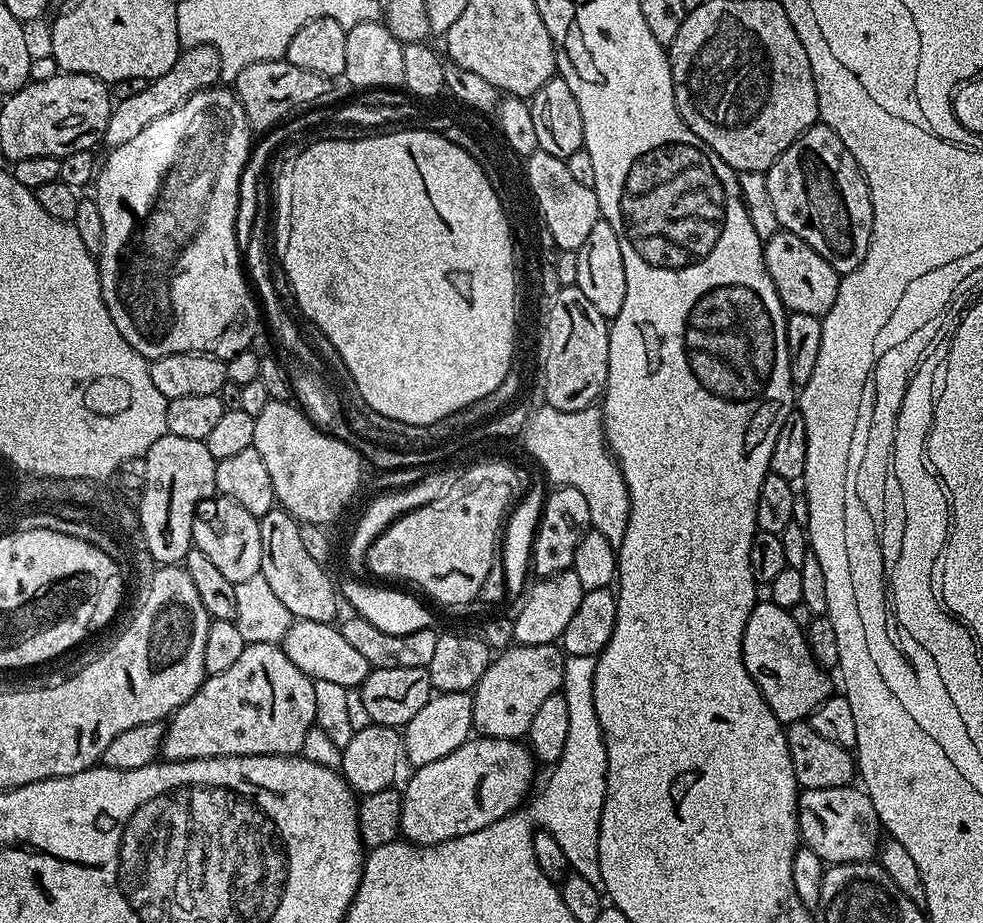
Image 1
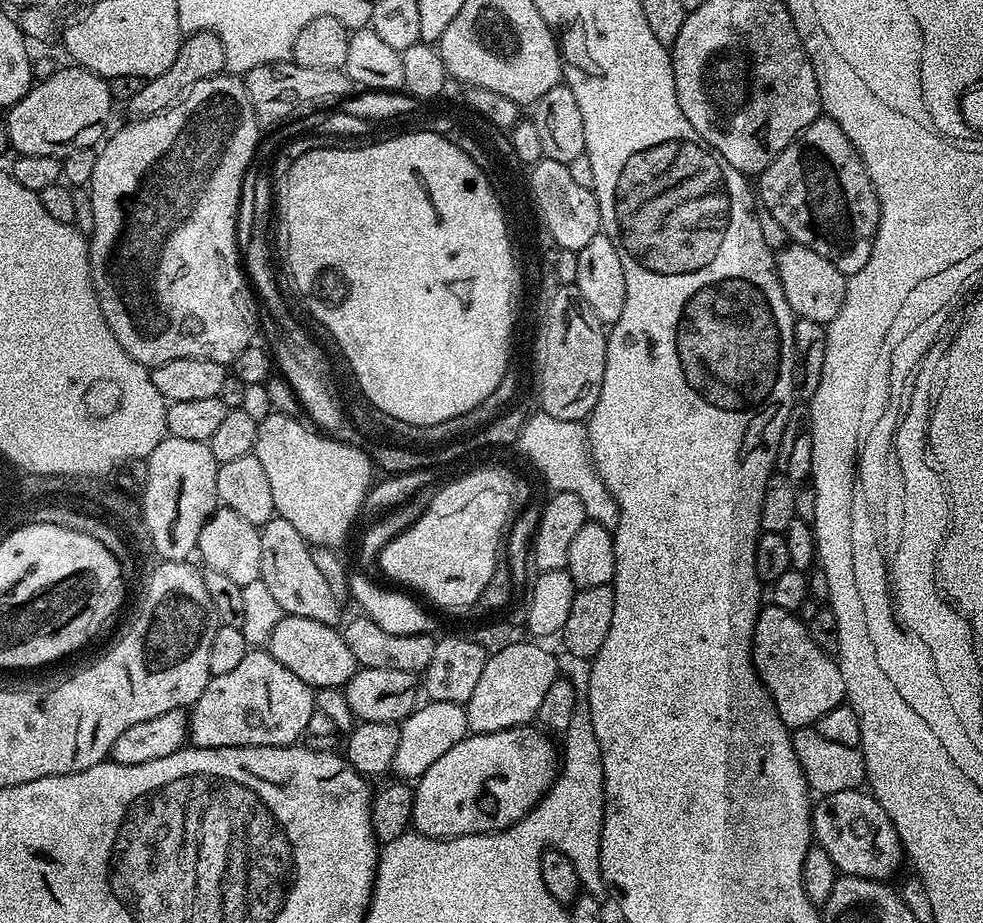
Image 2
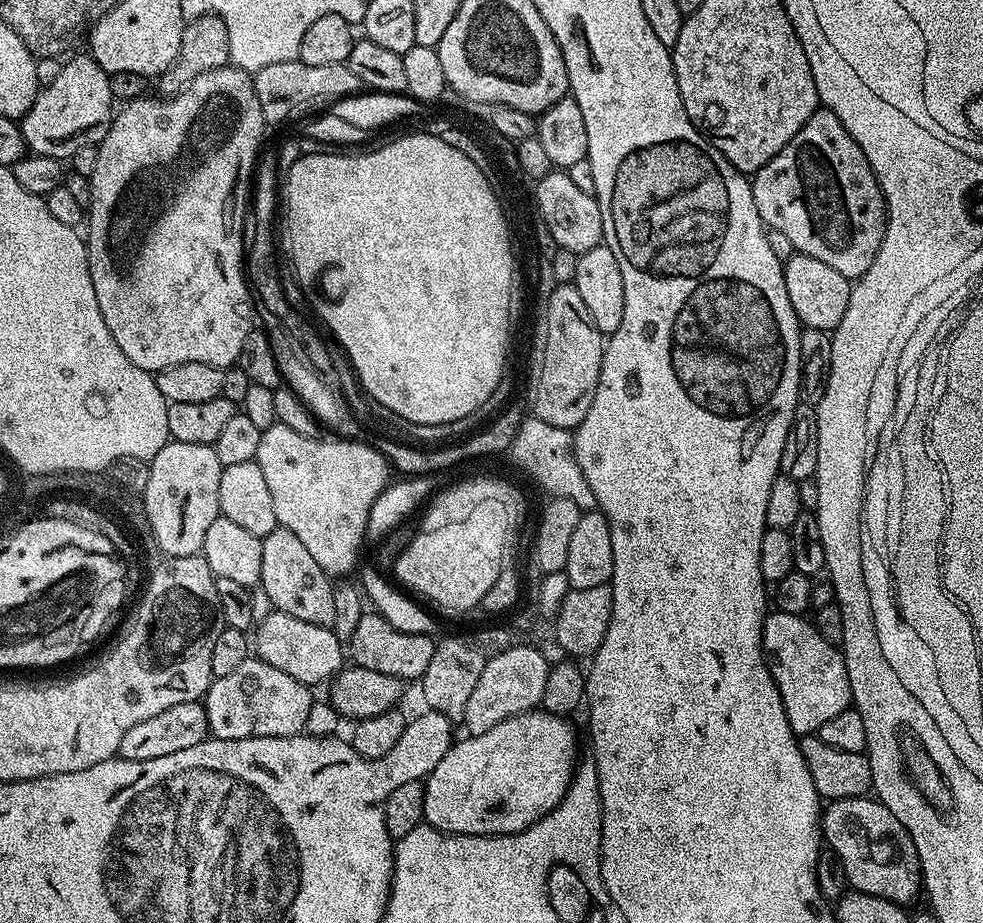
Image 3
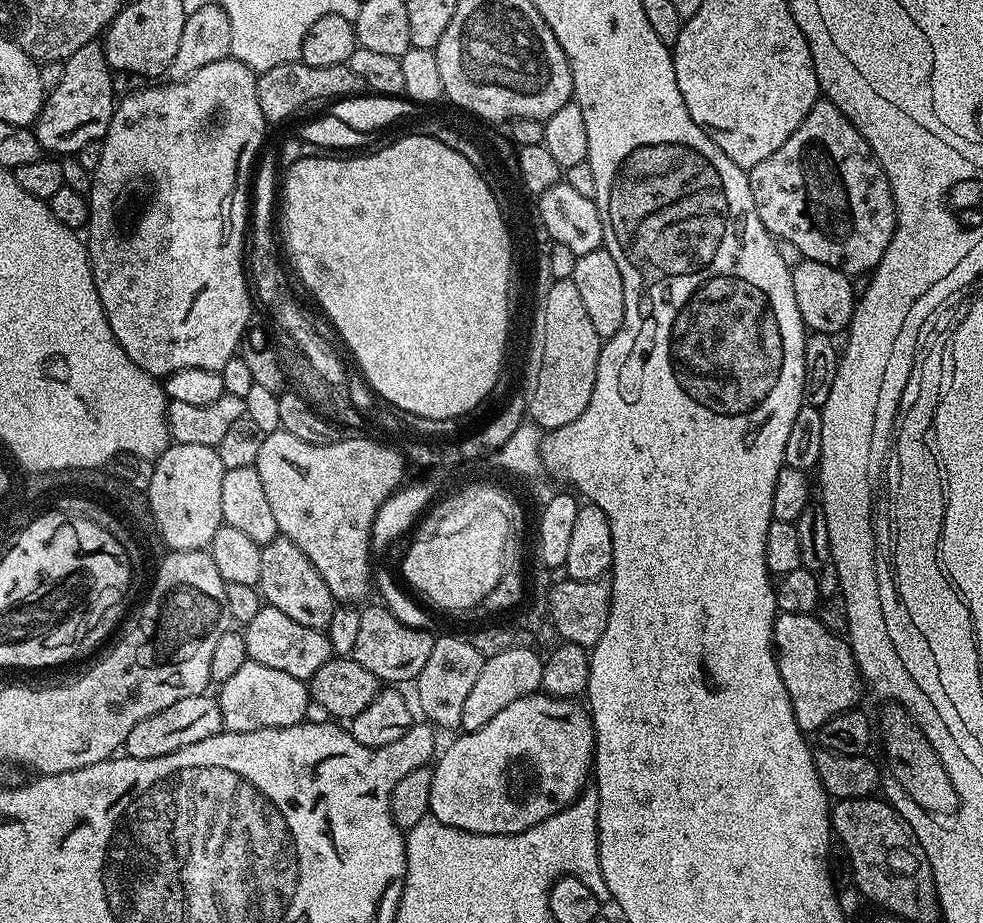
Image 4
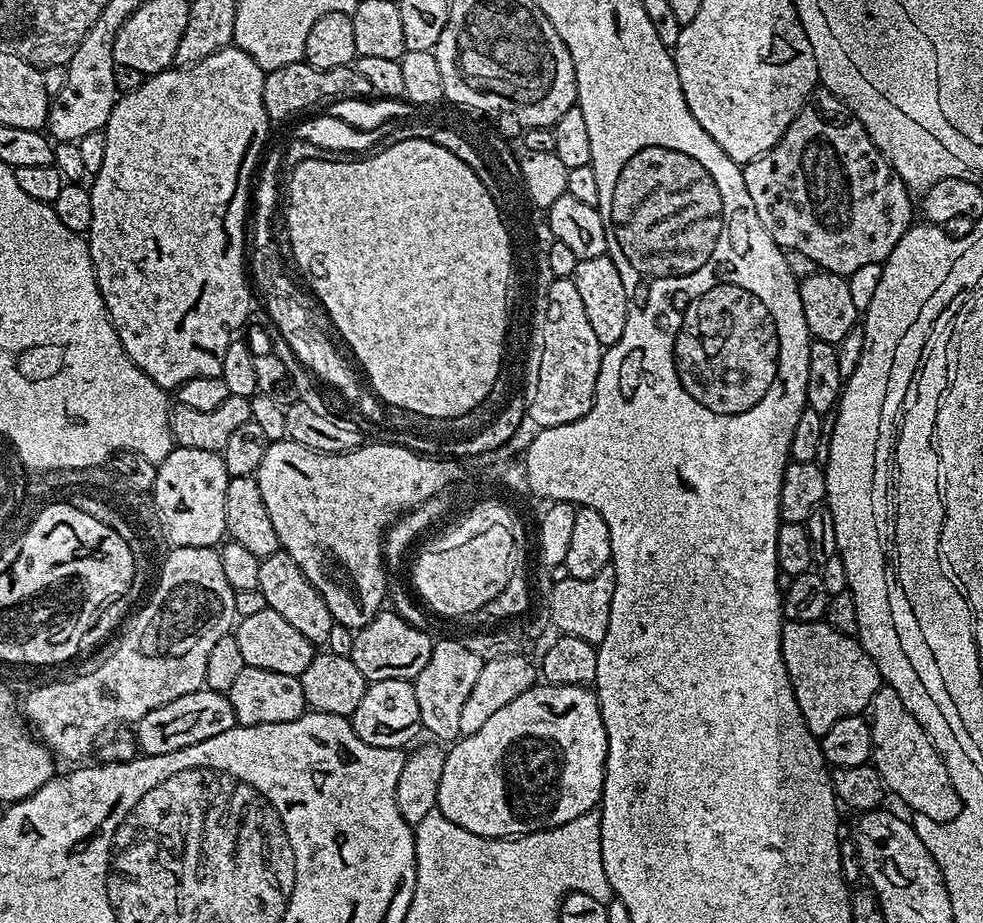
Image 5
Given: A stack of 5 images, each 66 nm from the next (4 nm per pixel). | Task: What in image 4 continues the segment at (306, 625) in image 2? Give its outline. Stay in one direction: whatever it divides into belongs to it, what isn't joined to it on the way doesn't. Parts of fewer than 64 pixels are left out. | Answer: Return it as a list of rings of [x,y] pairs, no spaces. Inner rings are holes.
[[[261,606],[256,617],[249,624],[243,625],[242,631],[250,660],[262,666],[270,666],[273,670],[283,670],[293,678],[305,682],[334,656],[332,642],[324,632],[301,626],[299,622],[294,622],[294,618],[282,614],[282,610],[277,608]]]

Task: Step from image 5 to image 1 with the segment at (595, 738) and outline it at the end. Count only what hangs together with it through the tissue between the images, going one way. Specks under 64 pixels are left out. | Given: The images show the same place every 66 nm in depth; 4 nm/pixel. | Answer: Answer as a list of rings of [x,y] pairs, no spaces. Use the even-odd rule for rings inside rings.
[[[470,738],[458,750],[446,754],[446,758],[419,765],[408,785],[402,788],[403,839],[409,844],[441,844],[462,834],[474,834],[474,830],[506,818],[529,795],[532,764],[533,754],[523,743]]]

